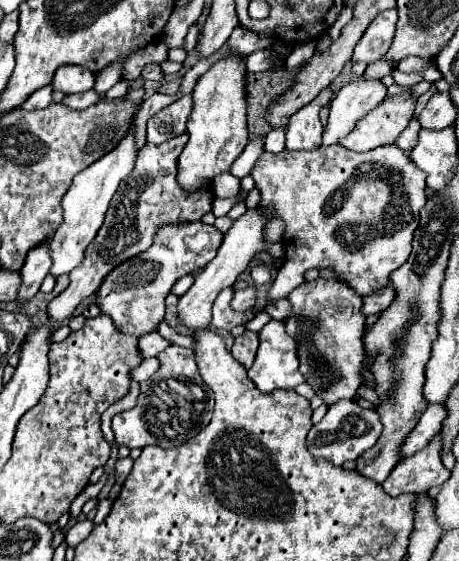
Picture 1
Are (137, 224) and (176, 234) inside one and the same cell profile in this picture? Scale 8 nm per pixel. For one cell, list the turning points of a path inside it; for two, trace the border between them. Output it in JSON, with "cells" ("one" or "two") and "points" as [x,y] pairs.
{"cells":"two","points":[[124,262],[148,250],[154,242],[157,230],[162,229],[162,227],[166,225],[183,225],[184,223],[201,220]]}

